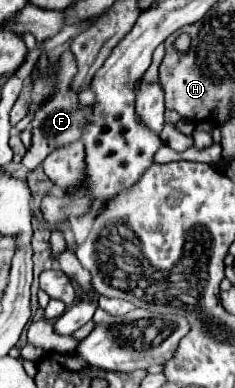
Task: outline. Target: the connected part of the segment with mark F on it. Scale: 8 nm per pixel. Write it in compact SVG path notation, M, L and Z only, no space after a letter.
M66 50L60 56L60 70L58 70L58 82L56 82L56 94L34 114L32 126L34 126L34 136L32 136L32 146L26 152L26 156L22 158L24 168L32 170L36 166L42 164L42 160L46 158L46 154L50 154L54 148L74 142L80 138L82 134L82 124L84 124L84 114L88 108L78 108L78 98L76 94L68 92L68 84L72 80L72 76L76 74L76 62L74 56L70 54L70 50Z

